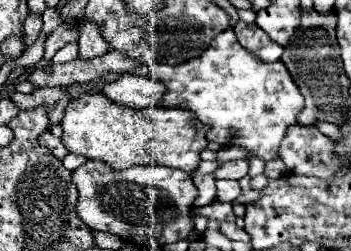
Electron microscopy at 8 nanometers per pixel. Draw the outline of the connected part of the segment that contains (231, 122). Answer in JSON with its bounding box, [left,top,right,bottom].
[150,28,304,160]

